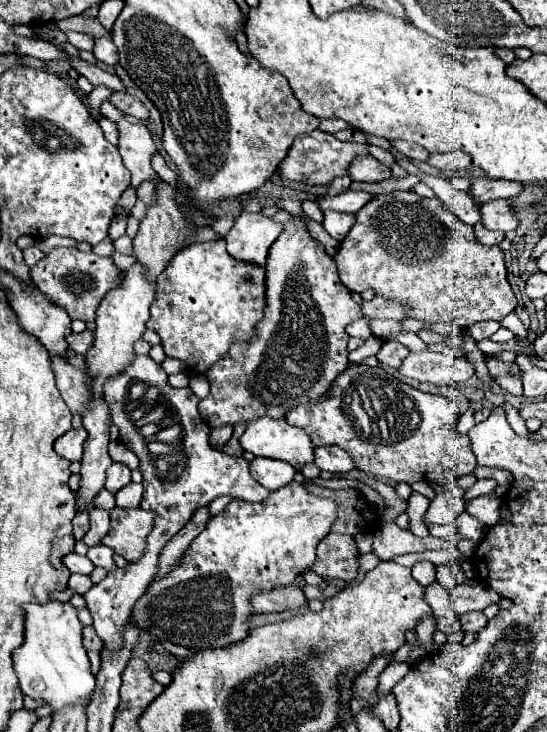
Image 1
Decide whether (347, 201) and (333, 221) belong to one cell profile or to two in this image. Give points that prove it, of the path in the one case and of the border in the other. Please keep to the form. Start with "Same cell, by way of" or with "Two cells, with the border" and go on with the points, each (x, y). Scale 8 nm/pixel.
Two cells, with the border (324, 213), (327, 211), (334, 211), (355, 215)

